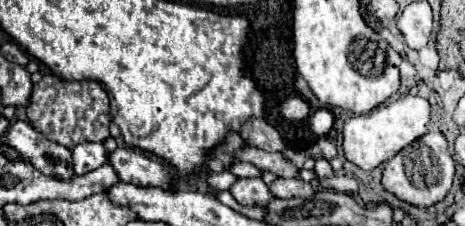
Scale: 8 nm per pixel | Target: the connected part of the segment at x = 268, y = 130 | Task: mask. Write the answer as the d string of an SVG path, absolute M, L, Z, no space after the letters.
M257 117L249 119L241 127L239 135L243 137L243 141L247 141L247 145L263 149L263 151L269 151L269 153L283 151L283 147L285 147L281 135L265 119L257 119Z

